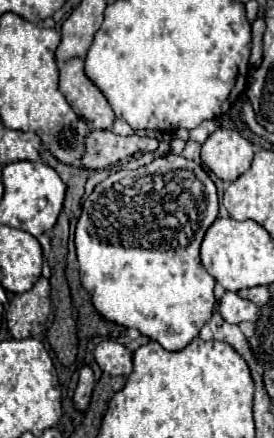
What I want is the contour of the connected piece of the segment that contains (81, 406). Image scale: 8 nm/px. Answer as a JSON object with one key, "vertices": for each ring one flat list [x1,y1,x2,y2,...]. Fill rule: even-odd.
{"vertices":[[83,367,81,373,79,373,79,383,77,383,77,389,75,389,75,395,73,395,73,405,77,411,85,411,89,401,91,401,91,391,93,391,93,371,89,367]]}

